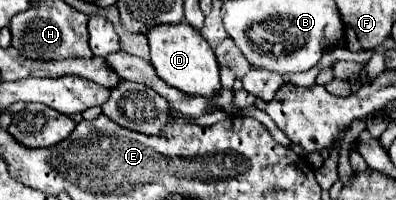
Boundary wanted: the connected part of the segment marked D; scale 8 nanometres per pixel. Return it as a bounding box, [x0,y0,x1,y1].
[146,20,220,98]

